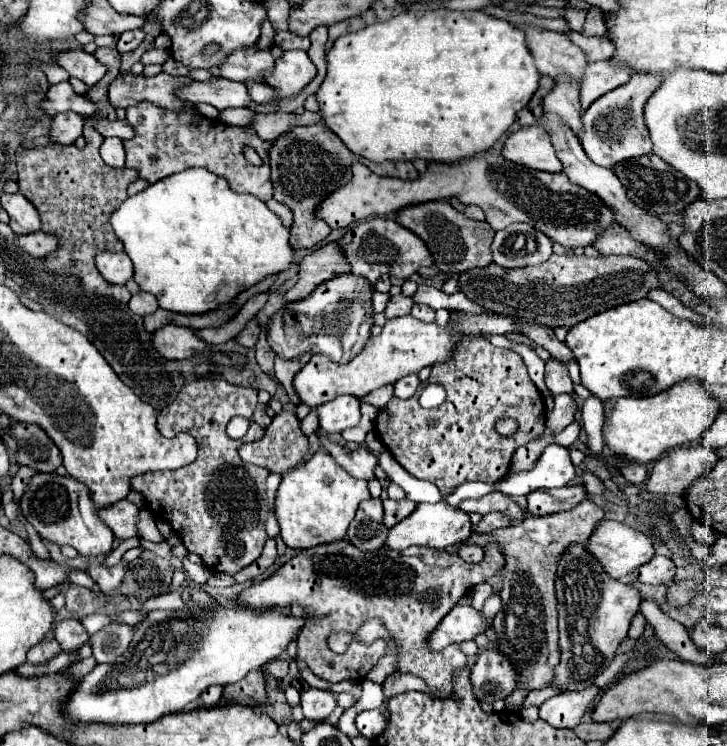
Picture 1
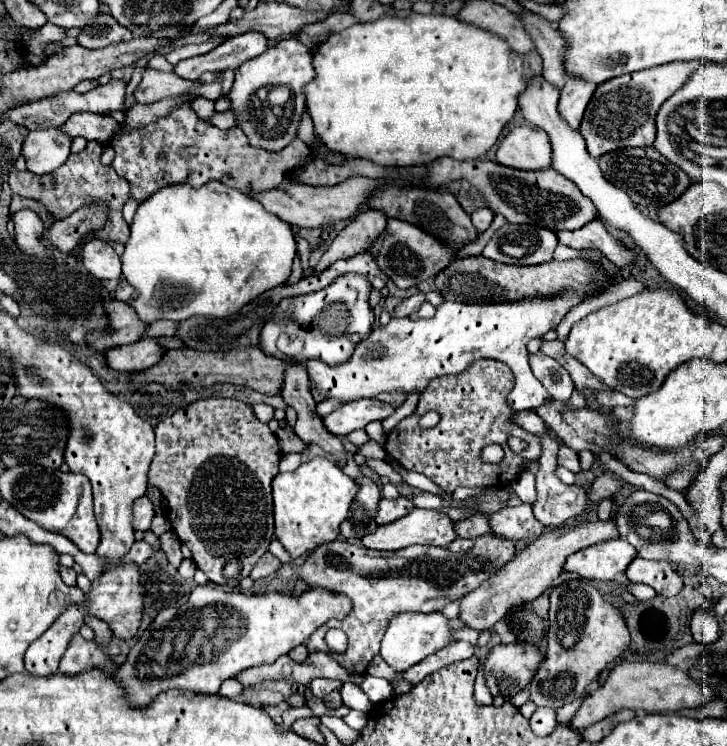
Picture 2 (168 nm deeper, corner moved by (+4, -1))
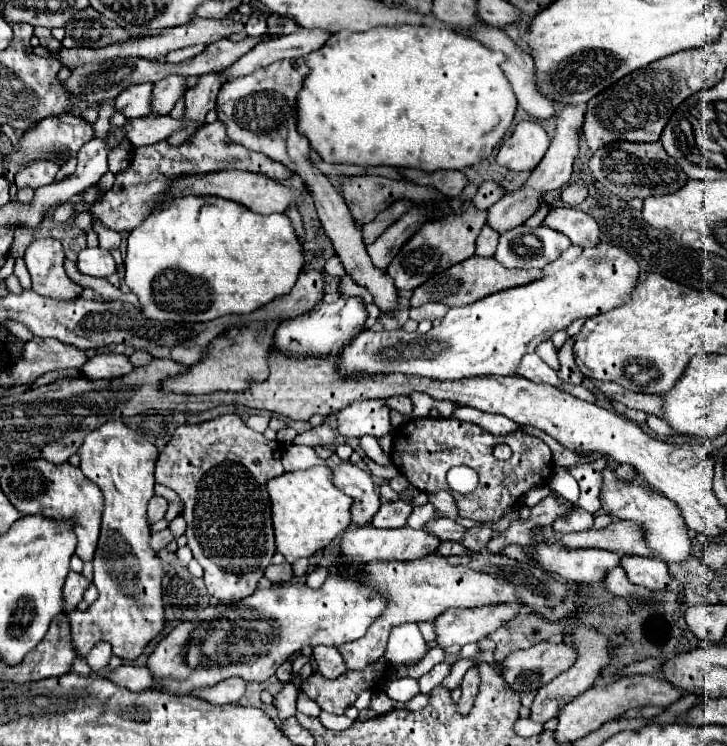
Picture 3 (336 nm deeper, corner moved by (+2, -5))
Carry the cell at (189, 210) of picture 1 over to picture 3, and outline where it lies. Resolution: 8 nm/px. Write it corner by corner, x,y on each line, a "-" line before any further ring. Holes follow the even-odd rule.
188,195
162,205
158,213
130,231
124,267
126,285
138,297
148,319
198,323
232,313
252,313
278,295
286,295
304,267
304,249
284,213
258,215
228,199

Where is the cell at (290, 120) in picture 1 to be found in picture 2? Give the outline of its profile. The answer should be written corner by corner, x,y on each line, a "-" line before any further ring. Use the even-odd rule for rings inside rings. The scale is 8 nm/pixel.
232,111
214,113
214,115
208,119
208,123
216,125
216,127
220,127
220,129
232,129
232,127
236,127
236,125
238,125
238,121
236,121
236,115
234,115

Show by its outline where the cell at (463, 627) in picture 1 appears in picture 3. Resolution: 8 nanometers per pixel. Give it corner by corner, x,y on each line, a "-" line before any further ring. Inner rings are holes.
404,623
390,631
388,649
384,659
390,665
404,665
416,663
426,655
426,641
416,623

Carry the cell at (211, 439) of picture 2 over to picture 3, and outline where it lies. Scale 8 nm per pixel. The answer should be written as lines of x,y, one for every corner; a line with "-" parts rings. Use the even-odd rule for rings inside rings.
222,415
200,425
178,427
158,457
156,481
174,489
182,497
182,515
188,521
188,545
194,553
194,559
204,567
204,583
208,593
222,603
234,603
242,597
250,597
250,593
256,591
264,569
272,563
272,555
276,553
266,481
284,473
280,457
280,443
248,429
238,415

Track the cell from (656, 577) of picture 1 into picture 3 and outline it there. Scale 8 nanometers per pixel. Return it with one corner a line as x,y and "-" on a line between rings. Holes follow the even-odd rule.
622,557
620,561
622,569
626,571
626,577
634,585
642,585
652,591
668,591
680,587
668,573
668,567
664,561
658,561
658,557

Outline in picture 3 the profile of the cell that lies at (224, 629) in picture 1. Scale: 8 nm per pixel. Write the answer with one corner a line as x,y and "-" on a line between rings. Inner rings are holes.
328,575
320,589
310,589
308,585
276,585
270,589
258,589
254,595
232,603
232,605
210,605
202,611
200,623
184,621
172,633
162,639
156,651
148,657
148,669
154,673
156,681
162,683
170,693
188,695
198,687
212,687
230,677
242,677
244,681
262,683
270,679
276,669
288,661
294,653
304,647
340,647
348,641
364,637
368,627
376,617
382,615
386,607
386,597
382,597
374,587
364,581
340,575

